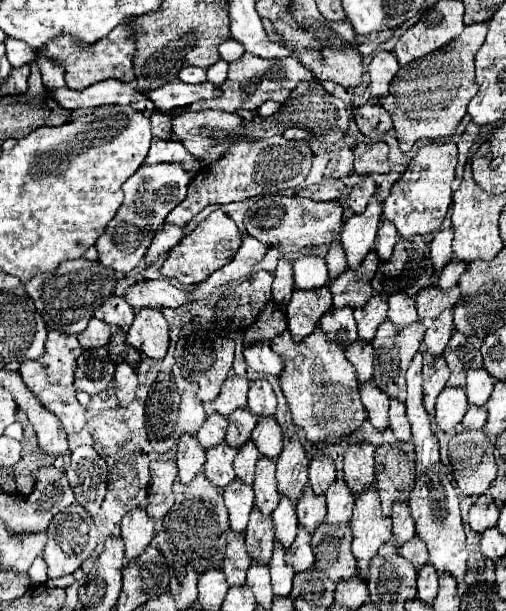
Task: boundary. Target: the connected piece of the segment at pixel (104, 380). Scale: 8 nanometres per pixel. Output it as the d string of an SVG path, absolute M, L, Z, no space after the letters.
M95 348L83 352L77 360L75 370L75 390L83 390L89 396L97 396L107 390L107 384L113 380L115 364L111 362L105 348Z

